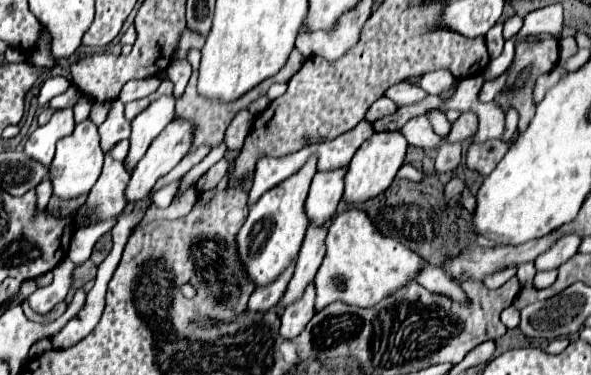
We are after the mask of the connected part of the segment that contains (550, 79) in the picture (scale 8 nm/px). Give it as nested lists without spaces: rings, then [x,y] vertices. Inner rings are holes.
[[[554,68],[549,73],[546,73],[537,79],[533,93],[534,102],[536,104],[539,104],[544,98],[545,93],[560,81],[561,75],[559,72],[556,72],[558,71],[556,69],[557,68]]]

